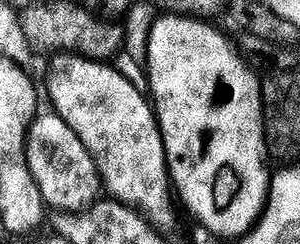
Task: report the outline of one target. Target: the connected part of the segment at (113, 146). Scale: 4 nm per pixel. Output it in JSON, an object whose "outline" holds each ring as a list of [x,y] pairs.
{"outline":[[[58,52],[53,58],[53,73],[47,89],[49,97],[57,97],[52,102],[54,112],[75,131],[85,147],[95,154],[99,189],[108,196],[113,191],[121,191],[115,185],[131,185],[135,178],[144,178],[151,170],[159,173],[167,169],[167,144],[159,125],[152,102],[147,101],[140,89],[119,70],[108,63],[81,56],[76,52]]]}

